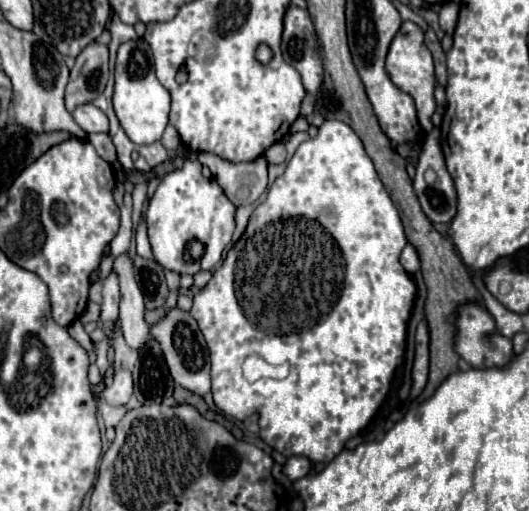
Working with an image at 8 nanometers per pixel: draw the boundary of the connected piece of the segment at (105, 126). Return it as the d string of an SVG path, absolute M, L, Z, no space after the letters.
M91 103L77 107L73 111L73 119L87 133L109 133L109 119L107 119L107 115L101 109L97 109L95 105L91 105Z

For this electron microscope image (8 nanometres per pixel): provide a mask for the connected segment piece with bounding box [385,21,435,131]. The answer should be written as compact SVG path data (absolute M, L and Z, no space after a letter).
M405 21L401 25L401 29L397 31L397 35L393 37L389 51L387 51L387 59L385 59L385 71L389 75L389 79L393 81L393 85L397 85L401 91L409 93L415 101L417 107L417 115L419 115L419 123L425 131L431 131L431 115L435 111L435 99L433 99L433 89L435 89L435 71L433 71L433 57L431 51L427 49L425 41L423 41L423 31L411 23Z

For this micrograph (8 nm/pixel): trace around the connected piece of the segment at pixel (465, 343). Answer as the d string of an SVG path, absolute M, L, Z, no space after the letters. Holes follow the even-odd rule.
M475 303L461 305L459 317L457 317L457 337L455 337L455 349L459 355L473 367L473 369L487 369L487 367L505 367L513 357L511 341L503 335L497 335L495 321L489 315L485 307L479 307ZM499 349L499 353L497 353ZM497 357L497 359L495 359Z

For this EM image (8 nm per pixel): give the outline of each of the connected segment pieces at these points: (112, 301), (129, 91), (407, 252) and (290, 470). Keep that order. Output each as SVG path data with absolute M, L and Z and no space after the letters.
M111 273L103 281L103 301L101 301L101 317L99 323L103 327L111 327L119 315L119 281L115 273Z
M139 37L125 41L119 47L117 63L115 63L115 93L113 93L113 105L117 119L121 127L125 129L127 137L137 145L151 145L161 139L165 127L167 127L167 115L171 97L169 91L159 83L155 77L153 67L153 55L149 49L149 43Z
M409 243L405 245L405 249L403 249L403 253L401 253L401 265L405 267L407 273L415 273L415 271L421 267L419 255L417 255L415 247L411 247Z
M291 457L291 459L287 459L287 463L283 467L283 473L291 481L295 481L295 479L305 477L309 473L309 469L311 469L311 461L307 457Z

